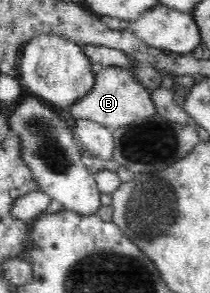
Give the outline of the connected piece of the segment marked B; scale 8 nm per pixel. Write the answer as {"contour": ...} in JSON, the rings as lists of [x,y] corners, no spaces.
{"contour":[[[106,66],[95,73],[94,87],[88,95],[81,97],[66,113],[72,122],[86,119],[114,131],[137,120],[150,117],[157,111],[151,100],[150,90],[137,80],[130,68]]]}

